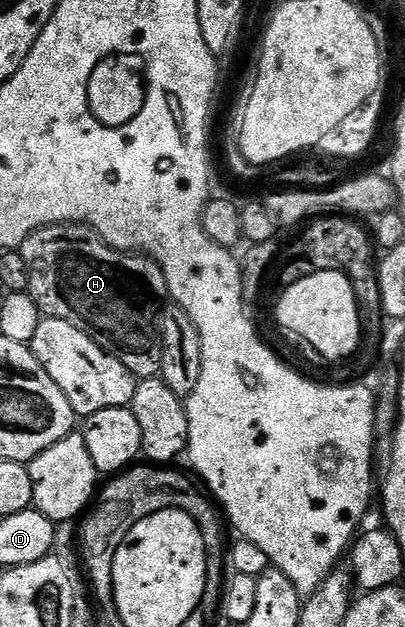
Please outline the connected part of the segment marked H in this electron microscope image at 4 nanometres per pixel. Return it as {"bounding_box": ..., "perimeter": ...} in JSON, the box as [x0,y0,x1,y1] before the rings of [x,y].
{"bounding_box":[18,224,168,380],"perimeter":[[[75,224],[49,226],[46,230],[34,232],[19,246],[18,252],[24,258],[24,263],[28,269],[28,288],[26,293],[38,304],[38,308],[43,317],[66,320],[70,324],[74,324],[74,328],[78,328],[84,333],[85,339],[91,340],[97,346],[101,346],[105,354],[113,354],[137,379],[147,380],[155,377],[159,373],[164,343],[162,341],[162,330],[158,325],[158,306],[156,310],[156,301],[158,301],[160,297],[163,299],[165,295],[167,295],[168,285],[166,284],[166,276],[162,272],[162,268],[154,259],[147,256],[133,256],[131,253],[122,250],[111,249],[101,238],[96,237],[96,233],[94,233],[91,228]]]}

